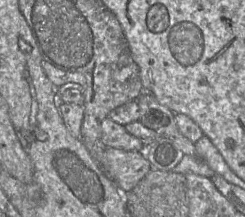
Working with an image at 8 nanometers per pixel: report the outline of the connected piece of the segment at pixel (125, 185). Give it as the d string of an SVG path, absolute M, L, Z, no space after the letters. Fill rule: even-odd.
M117 148L104 150L101 167L123 194L131 191L151 170L145 152Z

